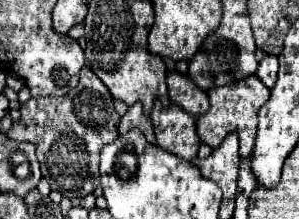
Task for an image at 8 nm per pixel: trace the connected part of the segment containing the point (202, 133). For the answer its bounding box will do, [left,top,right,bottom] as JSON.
[197,75,269,159]

